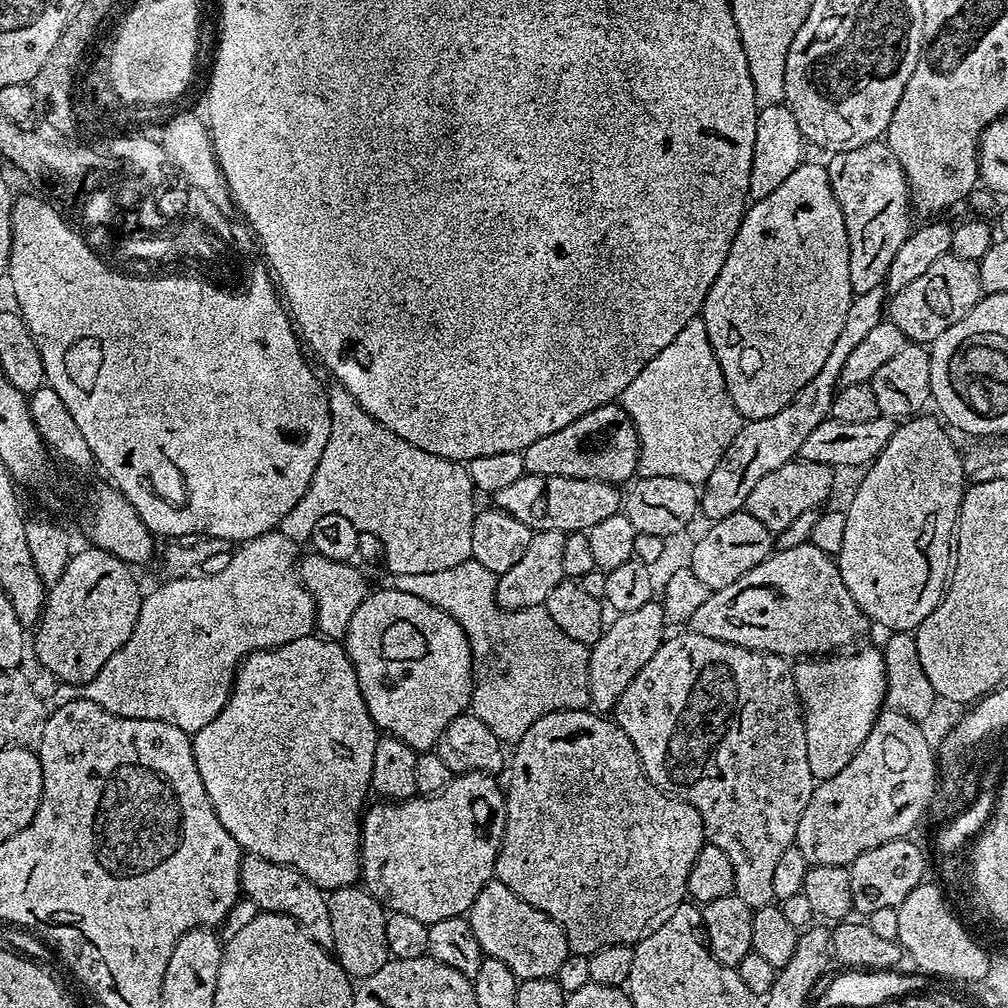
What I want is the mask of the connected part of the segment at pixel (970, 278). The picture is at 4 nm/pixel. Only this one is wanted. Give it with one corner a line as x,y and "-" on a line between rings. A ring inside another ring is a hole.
951,254
944,255
926,269
910,286
891,293
886,304
887,323
902,330
905,341
931,345
954,322
958,322
982,298
976,264

